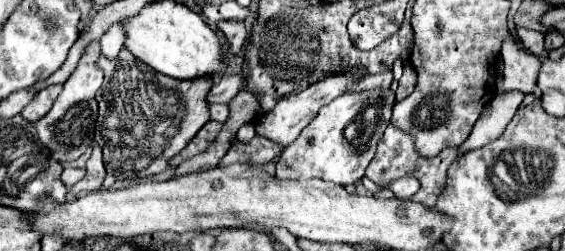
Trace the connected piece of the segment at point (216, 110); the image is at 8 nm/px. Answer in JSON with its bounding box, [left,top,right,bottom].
[211,104,229,122]

